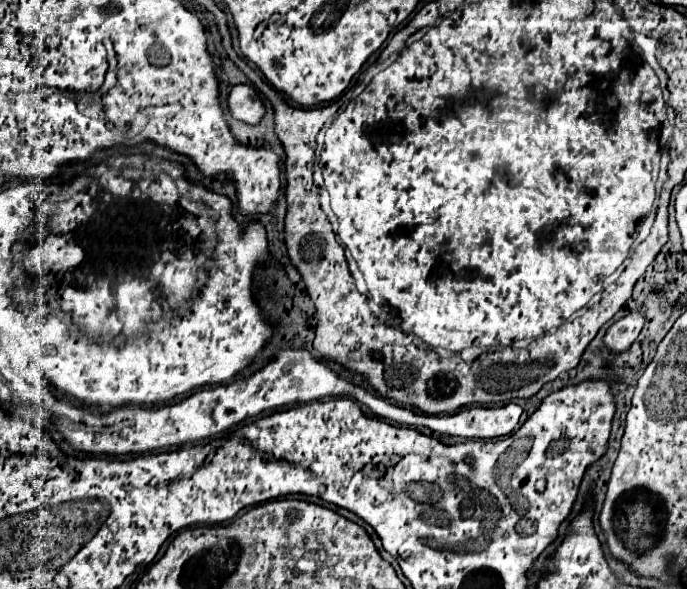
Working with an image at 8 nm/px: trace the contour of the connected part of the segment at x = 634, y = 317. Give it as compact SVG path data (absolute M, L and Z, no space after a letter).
M628 314L626 318L618 320L608 328L604 336L604 346L614 354L626 352L632 346L632 342L638 338L642 326L644 326L644 318L640 314Z

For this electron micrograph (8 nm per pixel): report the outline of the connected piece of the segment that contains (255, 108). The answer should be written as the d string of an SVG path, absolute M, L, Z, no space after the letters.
M248 84L232 86L226 102L228 102L228 112L236 120L242 120L246 124L258 124L262 114L264 114L258 92Z

